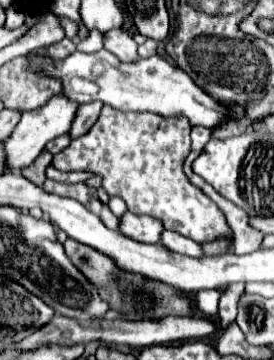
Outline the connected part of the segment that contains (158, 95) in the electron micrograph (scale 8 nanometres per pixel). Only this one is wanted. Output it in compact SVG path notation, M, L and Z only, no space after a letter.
M100 50L94 54L74 52L60 64L48 58L32 58L32 64L50 76L60 76L64 84L64 96L76 102L92 102L100 100L110 104L122 112L154 112L166 118L188 118L190 126L206 126L206 128L220 128L228 120L244 120L246 108L242 104L222 104L208 96L202 88L198 88L192 78L180 70L178 66L170 64L164 56L156 54L146 60L138 60L138 64L124 64L116 60L108 50Z

